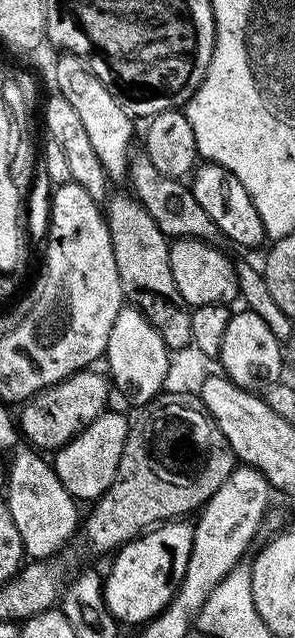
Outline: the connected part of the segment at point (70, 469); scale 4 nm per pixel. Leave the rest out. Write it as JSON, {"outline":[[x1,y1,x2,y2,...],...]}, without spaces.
{"outline":[[107,411,84,431,74,436,63,449,53,454,52,464,60,483,79,502,93,503,108,491,112,479,116,479,116,467,120,467,120,455,124,451,126,437,130,434,131,422,122,413]]}

